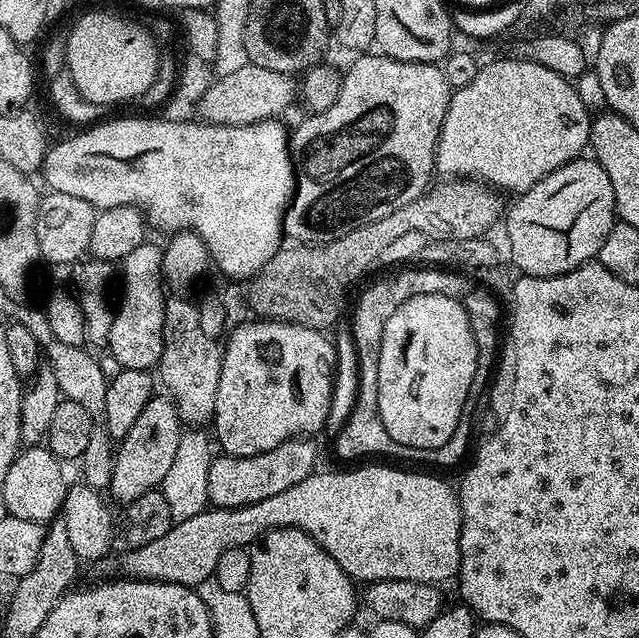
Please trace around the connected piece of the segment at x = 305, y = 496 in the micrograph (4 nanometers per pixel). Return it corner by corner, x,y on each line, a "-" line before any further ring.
354,467
351,471
322,471
322,469
315,470
314,474
304,477
304,481
296,481
296,485
292,485
292,489
284,489
284,493
276,493
276,497
267,497
265,501
256,501
252,505
247,507
210,507
207,510
196,513
196,517
188,517
187,519
179,519
168,529
168,533
164,533
164,537
156,537
156,541
148,541
148,545
144,545
140,549
132,549
131,551
124,551
115,554
113,557
107,557
101,560
100,567
102,567
103,576
114,577
122,576
127,579
147,579
148,581
156,581
157,583
179,583
185,587
193,587
197,589
204,580
211,578
216,569
216,561
220,561
220,556
223,555
227,549
236,549
237,547
249,548
251,545
258,542
262,538
264,533
269,531
275,531
278,527
294,527
298,531
302,531
305,535
311,535
312,538
317,541
317,543
322,546
329,555
335,559
340,565
340,569
344,569
344,573
349,575
351,580
359,581
358,579
363,579
363,584
369,585
374,583
377,579
395,579
396,581
420,581
421,583
432,583
435,585
442,585
445,579
453,580
458,573
458,566
460,565
460,533
462,532
462,510
460,509
460,501
458,500
458,492
453,486
449,487
442,479
437,479
434,475
421,475
418,469
410,469
414,471
401,471
398,467

